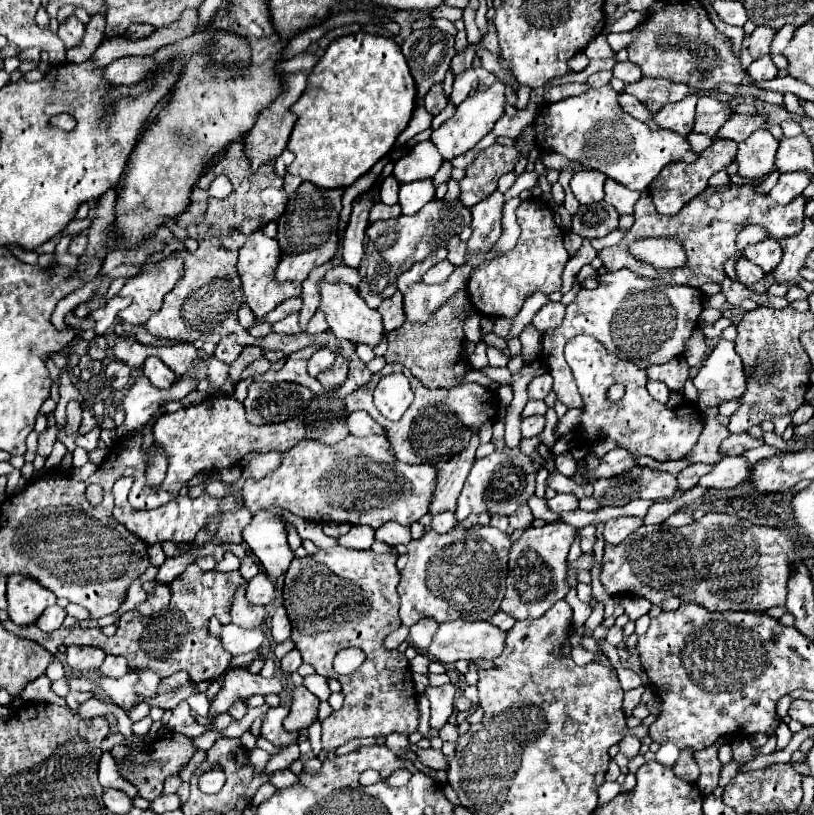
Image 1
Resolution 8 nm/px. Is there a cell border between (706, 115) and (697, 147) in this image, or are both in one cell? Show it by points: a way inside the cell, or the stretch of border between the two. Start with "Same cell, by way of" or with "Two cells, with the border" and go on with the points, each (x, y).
Two cells, with the border (693, 131), (694, 133), (703, 133), (708, 137), (715, 138)

